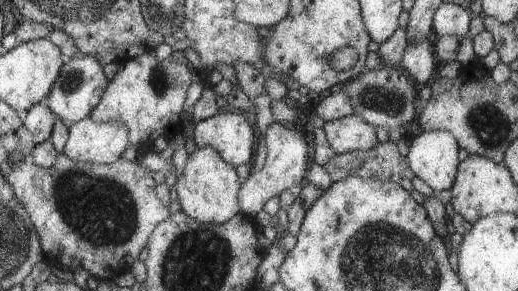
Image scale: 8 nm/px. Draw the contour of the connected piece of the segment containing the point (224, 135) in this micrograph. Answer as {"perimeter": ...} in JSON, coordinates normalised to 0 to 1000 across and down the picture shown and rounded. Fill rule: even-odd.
{"perimeter":[[[448,371],[427,375],[415,399],[371,433],[380,509],[411,505],[442,564],[475,564],[488,540],[488,433]]]}

